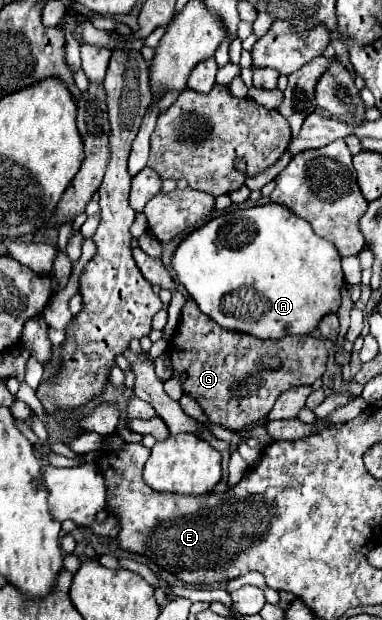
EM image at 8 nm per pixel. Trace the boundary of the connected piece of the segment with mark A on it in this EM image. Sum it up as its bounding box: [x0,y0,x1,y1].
[172,202,344,340]

